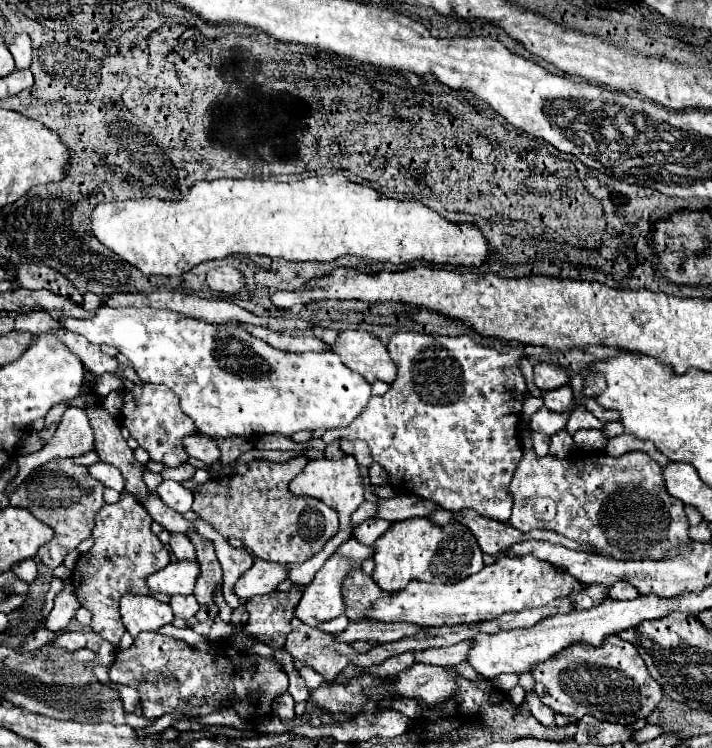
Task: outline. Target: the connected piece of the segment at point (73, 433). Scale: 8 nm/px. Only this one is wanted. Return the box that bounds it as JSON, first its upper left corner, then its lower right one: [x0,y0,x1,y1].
[5,407,95,495]

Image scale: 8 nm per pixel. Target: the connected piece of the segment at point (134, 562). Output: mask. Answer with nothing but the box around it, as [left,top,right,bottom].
[73,491,171,645]

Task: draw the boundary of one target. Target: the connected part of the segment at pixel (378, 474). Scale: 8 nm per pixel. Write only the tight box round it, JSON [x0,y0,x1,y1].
[369,463,389,485]

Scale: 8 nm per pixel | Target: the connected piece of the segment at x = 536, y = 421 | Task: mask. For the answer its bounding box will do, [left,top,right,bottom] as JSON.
[529,407,569,435]

